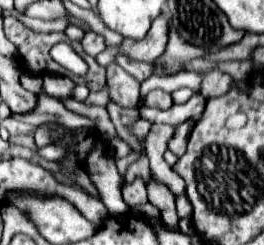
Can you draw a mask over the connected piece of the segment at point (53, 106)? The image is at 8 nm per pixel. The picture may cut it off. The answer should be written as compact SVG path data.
M41 92L37 95L37 104L34 110L18 114L16 116L22 122L28 122L32 126L40 126L46 120L50 122L62 122L64 126L68 124L70 128L80 128L80 126L94 126L92 120L68 110L60 100Z

